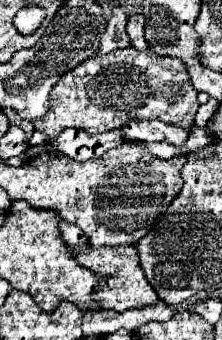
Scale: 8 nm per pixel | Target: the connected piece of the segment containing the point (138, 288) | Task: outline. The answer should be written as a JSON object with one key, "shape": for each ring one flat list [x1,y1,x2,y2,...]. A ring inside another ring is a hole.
{"shape":[[127,244,103,246,103,248,87,246,85,250,71,248,71,252,75,254,75,258,81,266,87,266,95,274,105,274,105,282,101,282,101,286,97,290,97,302,101,302,101,308,125,312,125,310,141,310,145,306,159,302,157,292,151,288,151,284,147,282,143,270,139,266,139,256,137,256,135,246,127,246]]}

